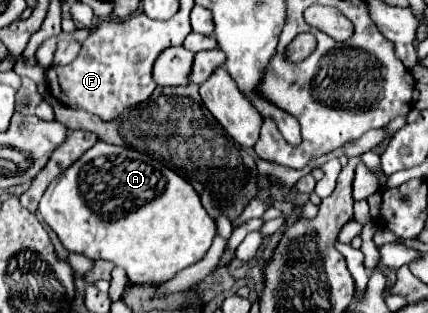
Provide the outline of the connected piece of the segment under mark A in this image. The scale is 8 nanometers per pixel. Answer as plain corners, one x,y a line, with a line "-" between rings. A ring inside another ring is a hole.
102,141
48,185
38,211
68,251
80,253
88,259
112,261
126,271
134,285
162,285
170,281
178,271
198,263
216,237
216,223
206,213
198,193
188,181
144,153

